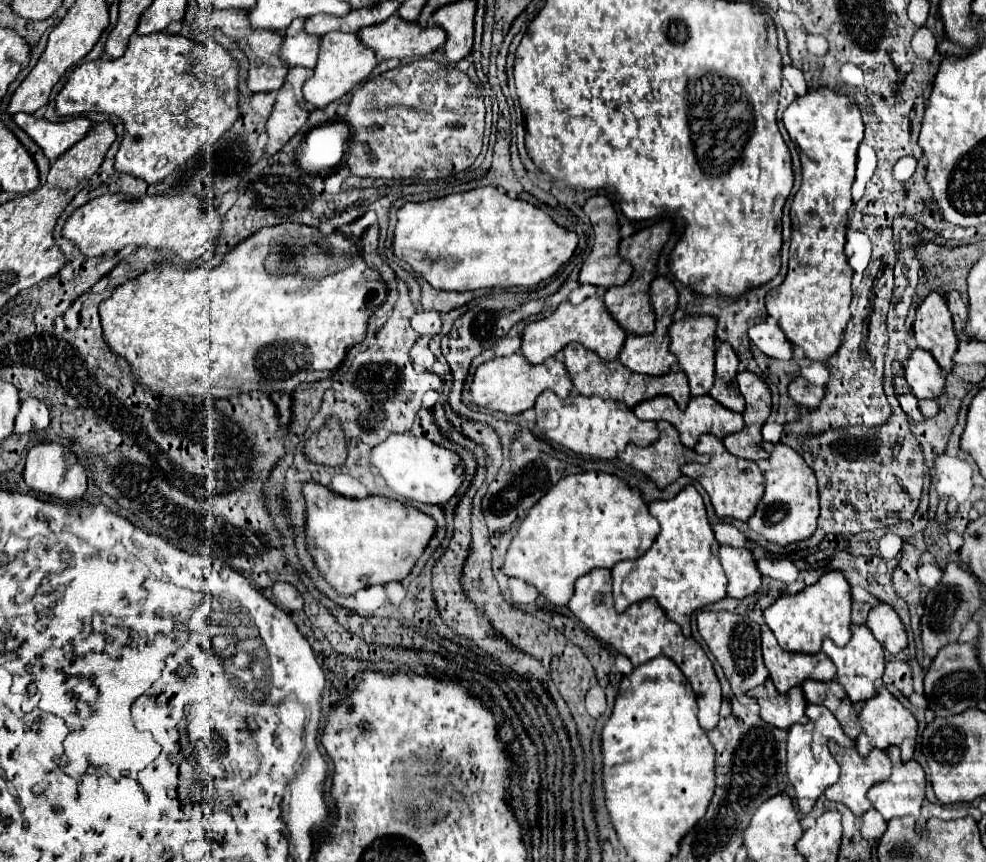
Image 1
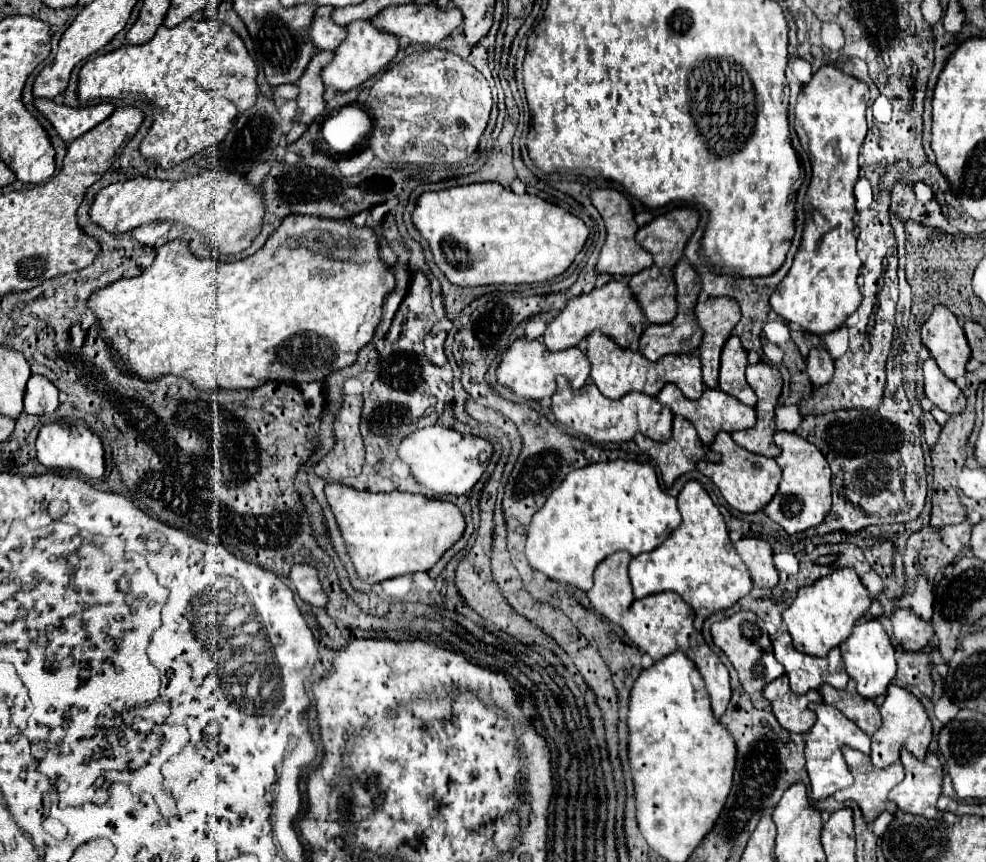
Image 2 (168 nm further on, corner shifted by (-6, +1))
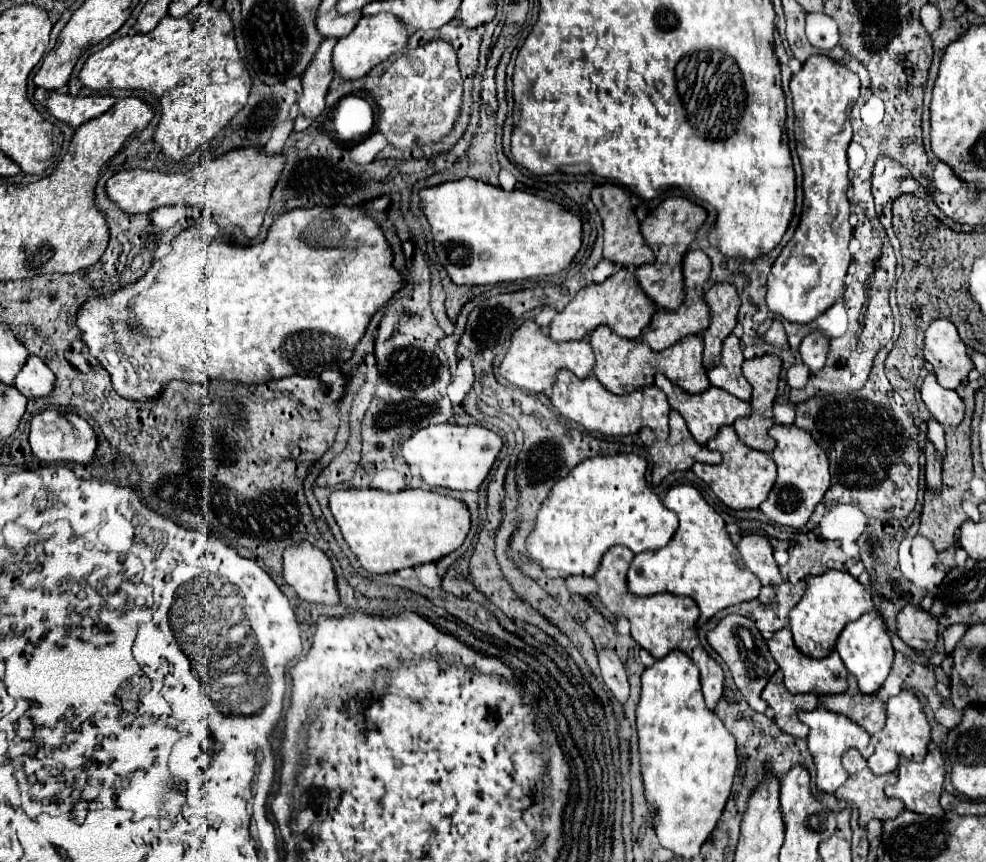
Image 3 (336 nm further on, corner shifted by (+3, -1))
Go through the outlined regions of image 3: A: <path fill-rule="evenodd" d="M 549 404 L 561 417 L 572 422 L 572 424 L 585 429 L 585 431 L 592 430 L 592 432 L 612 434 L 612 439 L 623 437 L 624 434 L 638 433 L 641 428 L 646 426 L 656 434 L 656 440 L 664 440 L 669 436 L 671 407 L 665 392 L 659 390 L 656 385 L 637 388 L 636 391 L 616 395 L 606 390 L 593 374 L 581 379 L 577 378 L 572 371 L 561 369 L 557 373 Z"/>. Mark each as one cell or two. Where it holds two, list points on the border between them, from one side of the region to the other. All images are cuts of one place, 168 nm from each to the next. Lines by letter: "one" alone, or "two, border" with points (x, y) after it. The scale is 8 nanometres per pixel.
A: one

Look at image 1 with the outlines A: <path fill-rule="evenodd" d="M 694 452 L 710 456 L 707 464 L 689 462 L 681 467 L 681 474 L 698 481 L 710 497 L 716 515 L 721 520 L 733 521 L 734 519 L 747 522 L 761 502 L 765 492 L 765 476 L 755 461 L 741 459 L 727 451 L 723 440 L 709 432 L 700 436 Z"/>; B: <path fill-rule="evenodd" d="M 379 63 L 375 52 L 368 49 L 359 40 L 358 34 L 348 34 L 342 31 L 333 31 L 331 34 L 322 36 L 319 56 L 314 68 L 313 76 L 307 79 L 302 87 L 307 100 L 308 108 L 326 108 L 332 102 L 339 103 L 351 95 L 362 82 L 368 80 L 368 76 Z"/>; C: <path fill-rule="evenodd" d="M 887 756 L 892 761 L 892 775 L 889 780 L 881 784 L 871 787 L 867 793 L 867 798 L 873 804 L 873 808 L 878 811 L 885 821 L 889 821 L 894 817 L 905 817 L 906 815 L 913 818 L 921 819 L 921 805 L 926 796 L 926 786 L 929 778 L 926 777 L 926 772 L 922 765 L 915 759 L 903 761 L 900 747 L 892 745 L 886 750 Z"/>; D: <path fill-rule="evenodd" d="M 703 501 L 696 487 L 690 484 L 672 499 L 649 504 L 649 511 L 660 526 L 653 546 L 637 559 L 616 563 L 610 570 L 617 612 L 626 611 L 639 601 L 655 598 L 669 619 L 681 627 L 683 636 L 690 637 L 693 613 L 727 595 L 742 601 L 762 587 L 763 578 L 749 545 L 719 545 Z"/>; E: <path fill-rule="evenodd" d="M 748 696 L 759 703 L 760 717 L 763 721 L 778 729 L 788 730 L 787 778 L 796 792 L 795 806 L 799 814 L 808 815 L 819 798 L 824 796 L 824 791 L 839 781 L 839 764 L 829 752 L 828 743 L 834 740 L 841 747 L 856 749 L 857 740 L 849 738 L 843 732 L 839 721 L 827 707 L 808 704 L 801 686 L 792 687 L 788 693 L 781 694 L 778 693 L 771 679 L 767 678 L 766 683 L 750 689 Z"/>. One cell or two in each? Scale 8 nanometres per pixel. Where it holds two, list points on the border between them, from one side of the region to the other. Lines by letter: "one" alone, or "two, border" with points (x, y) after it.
A: one
B: one
C: one
D: two, border (720, 545), (718, 557), (727, 579), (726, 592), (728, 594)
E: two, border (807, 703), (805, 707), (807, 719), (805, 722), (794, 723), (787, 729)

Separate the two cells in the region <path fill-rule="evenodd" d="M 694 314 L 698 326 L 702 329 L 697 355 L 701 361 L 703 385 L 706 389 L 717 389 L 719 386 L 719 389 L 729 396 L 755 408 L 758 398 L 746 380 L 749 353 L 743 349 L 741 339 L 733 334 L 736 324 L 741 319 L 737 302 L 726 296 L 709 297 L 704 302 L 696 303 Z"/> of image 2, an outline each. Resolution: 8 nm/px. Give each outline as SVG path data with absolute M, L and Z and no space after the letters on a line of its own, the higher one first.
M709 297L696 303L694 314L702 329L697 355L701 361L703 385L706 389L717 389L720 357L725 342L741 319L740 309L730 297Z
M732 334L725 342L720 357L718 386L739 402L755 408L758 398L746 380L748 355L743 349L741 339Z

